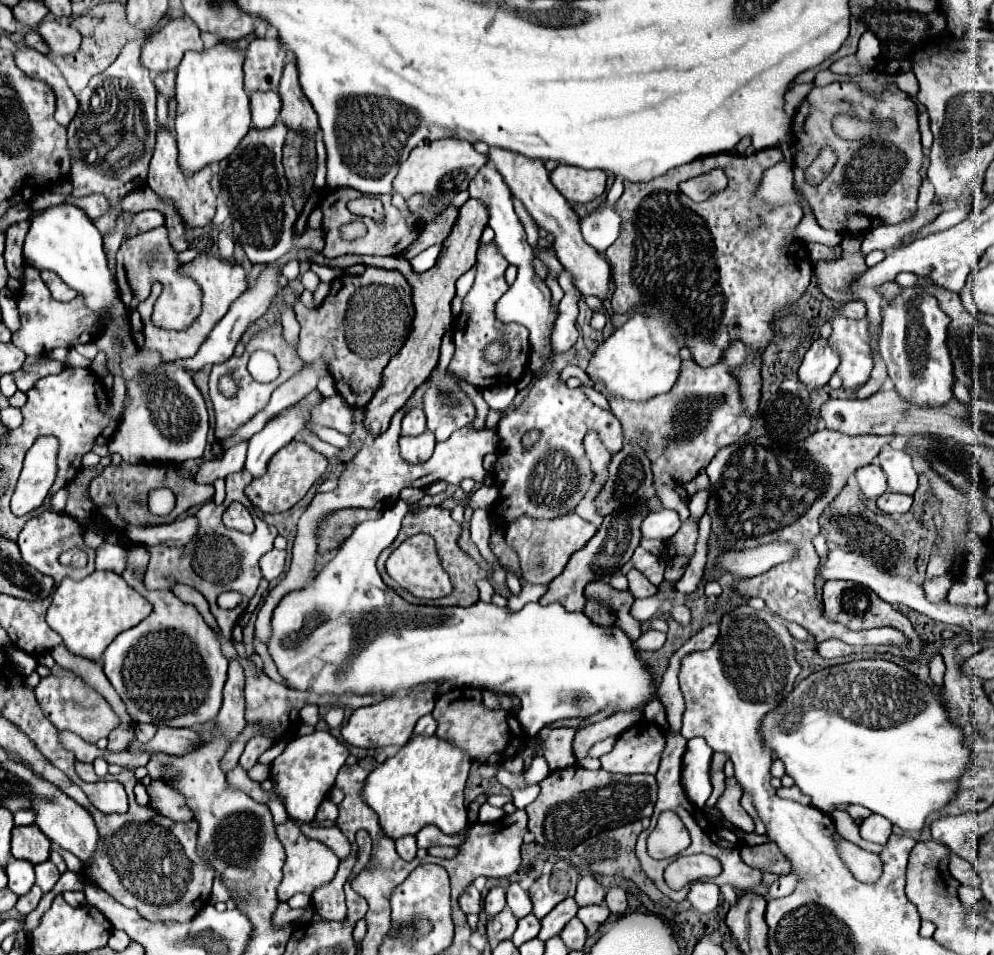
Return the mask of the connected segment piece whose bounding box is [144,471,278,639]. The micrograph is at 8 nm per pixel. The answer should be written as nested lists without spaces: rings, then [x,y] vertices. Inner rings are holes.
[[[240,471],[240,475],[232,473],[232,475],[226,477],[226,499],[224,499],[224,503],[214,505],[214,501],[210,501],[208,505],[204,505],[196,511],[200,527],[198,527],[198,533],[192,537],[192,541],[186,547],[160,547],[160,545],[148,547],[150,565],[148,565],[146,579],[144,579],[146,587],[148,589],[166,589],[170,583],[186,583],[186,585],[198,589],[206,597],[206,601],[210,603],[210,611],[212,611],[212,615],[214,615],[214,619],[216,619],[216,623],[218,623],[218,627],[220,627],[220,631],[226,639],[232,639],[234,625],[238,623],[238,619],[246,611],[248,601],[254,597],[254,593],[258,589],[258,583],[262,579],[262,571],[260,571],[258,561],[264,553],[268,553],[272,549],[274,537],[278,535],[276,527],[270,527],[264,521],[256,521],[256,531],[250,533],[250,535],[246,535],[242,531],[236,531],[236,529],[228,529],[222,523],[224,507],[228,507],[232,501],[244,503],[244,507],[250,513],[254,511],[252,503],[244,495],[244,487],[250,481],[252,481],[252,477],[246,471]],[[224,591],[238,591],[238,593],[244,595],[244,601],[236,609],[230,609],[230,611],[220,609],[216,605],[216,599]]]

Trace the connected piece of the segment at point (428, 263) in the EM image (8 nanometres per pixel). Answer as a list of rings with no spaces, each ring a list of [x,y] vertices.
[[[432,245],[432,247],[428,247],[426,251],[422,251],[422,253],[418,253],[416,257],[412,257],[412,259],[410,259],[412,271],[424,273],[424,271],[432,269],[434,263],[436,263],[436,257],[438,257],[438,253],[440,253],[440,247],[442,247],[442,245]]]

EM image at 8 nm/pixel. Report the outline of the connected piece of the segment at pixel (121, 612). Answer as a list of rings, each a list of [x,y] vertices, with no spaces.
[[[94,571],[82,581],[66,577],[60,583],[48,609],[46,621],[64,639],[64,645],[70,653],[98,661],[116,635],[138,625],[150,611],[152,605],[136,589],[132,589],[122,579],[122,575],[110,571]]]

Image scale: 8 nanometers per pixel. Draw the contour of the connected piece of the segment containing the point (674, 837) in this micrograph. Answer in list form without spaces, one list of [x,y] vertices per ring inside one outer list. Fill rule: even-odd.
[[[666,811],[660,815],[656,829],[648,835],[648,853],[654,859],[668,859],[678,855],[690,845],[690,837],[686,829],[682,829],[682,821],[676,813]]]

